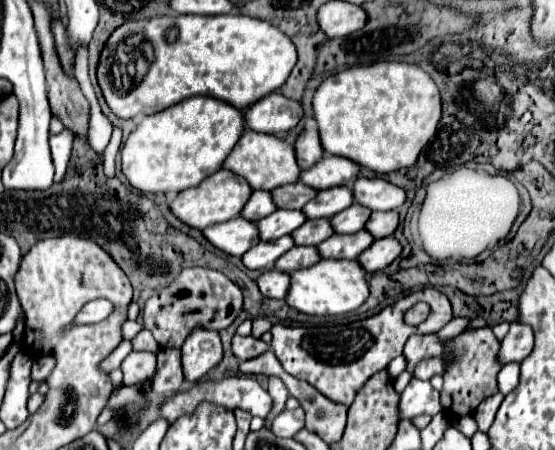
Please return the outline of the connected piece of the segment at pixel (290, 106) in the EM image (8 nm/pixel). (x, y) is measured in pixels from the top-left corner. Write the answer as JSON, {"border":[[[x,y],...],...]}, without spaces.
{"border":[[[271,93],[265,99],[245,111],[245,123],[249,129],[259,133],[279,133],[293,129],[303,119],[301,101],[283,97],[281,93]]]}

